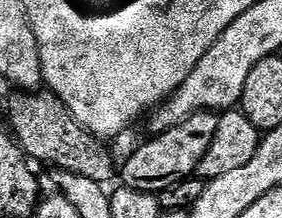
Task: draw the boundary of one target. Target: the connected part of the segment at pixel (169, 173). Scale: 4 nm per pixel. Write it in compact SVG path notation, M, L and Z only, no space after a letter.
M197 111L195 115L188 115L177 120L167 131L159 133L155 139L142 143L126 159L126 164L121 164L121 186L131 187L137 191L157 193L168 189L173 183L180 183L189 179L198 170L198 162L208 153L208 145L212 145L212 137L216 137L218 115L213 111Z

